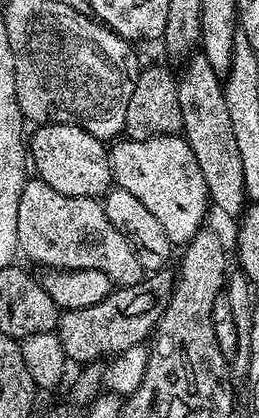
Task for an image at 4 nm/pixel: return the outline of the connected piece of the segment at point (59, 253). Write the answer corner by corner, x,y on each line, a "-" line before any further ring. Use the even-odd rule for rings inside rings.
33,176
26,181
23,196
19,196
19,216
17,217
17,245
20,253
26,254
33,262
54,270
67,270
67,264
77,264
83,252
103,246
105,250
115,244
115,240
125,237
107,220
104,205
96,198
83,196
63,196
55,192
51,184

